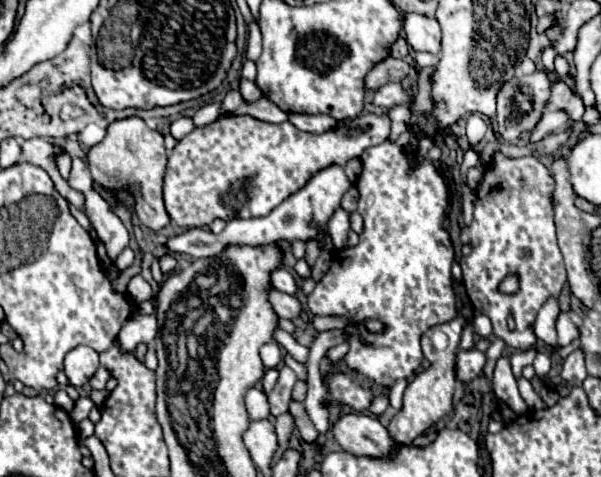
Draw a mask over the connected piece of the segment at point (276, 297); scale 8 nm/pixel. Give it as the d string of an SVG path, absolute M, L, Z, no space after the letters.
M269 288L267 298L269 298L269 304L271 304L273 312L279 318L291 320L291 318L299 316L299 312L301 312L301 302L295 296L291 296L291 294L285 294L285 292L279 292L275 288Z

